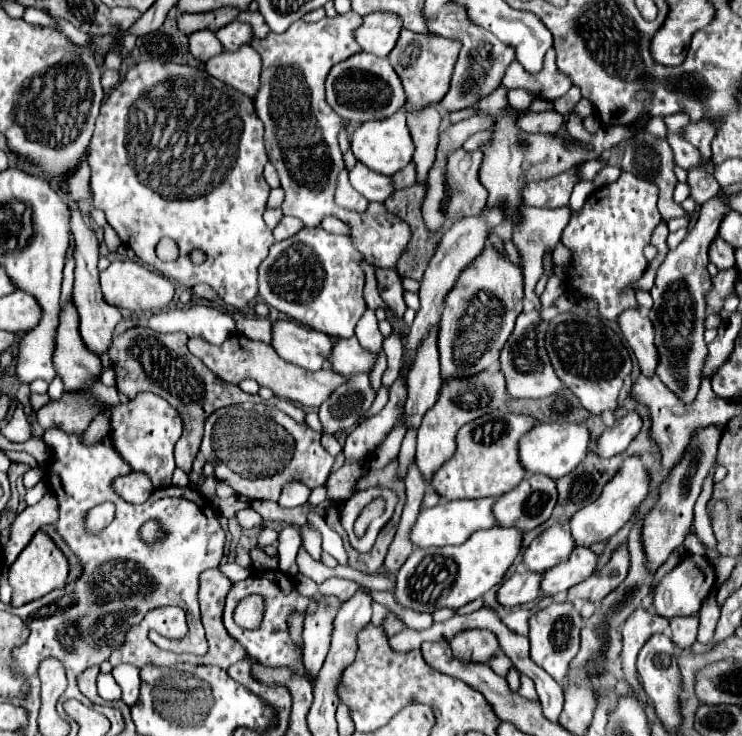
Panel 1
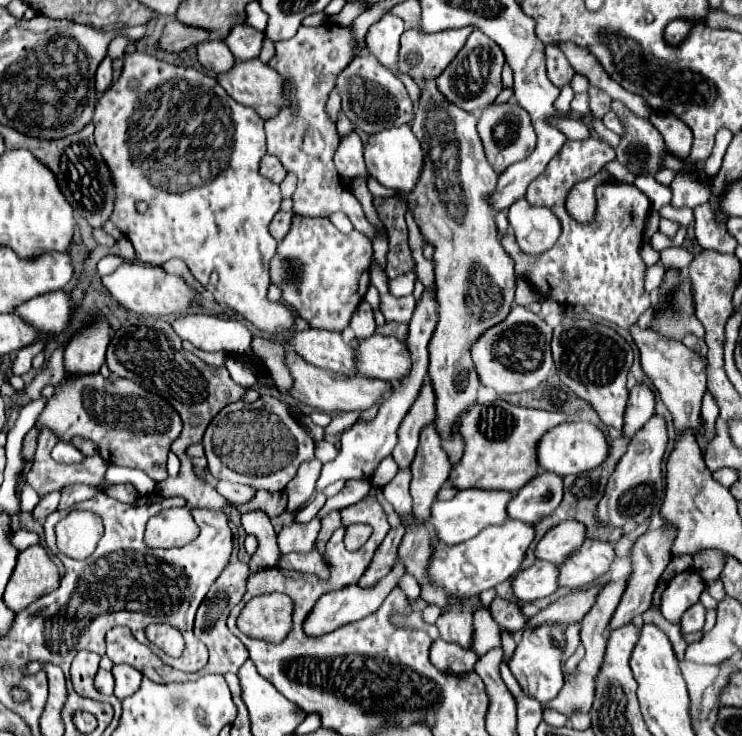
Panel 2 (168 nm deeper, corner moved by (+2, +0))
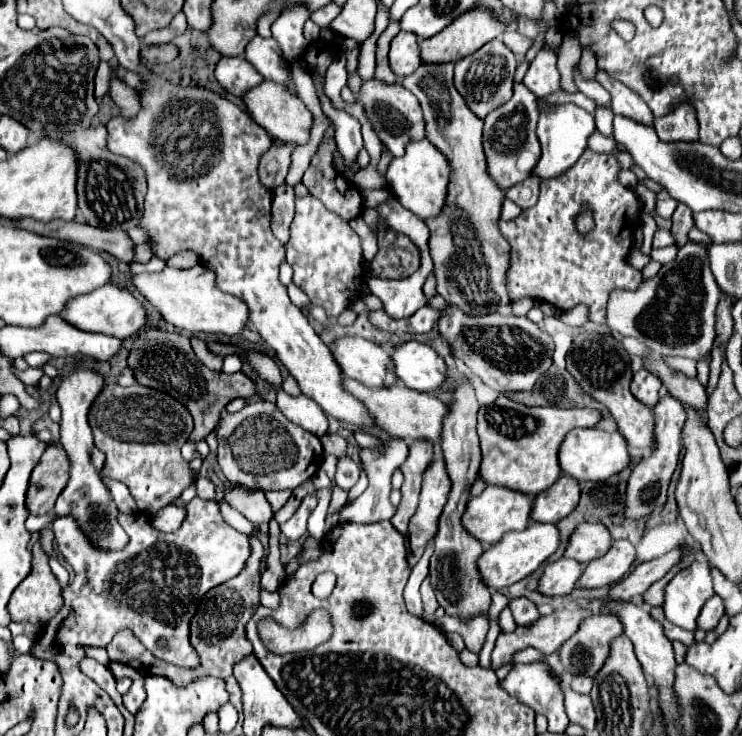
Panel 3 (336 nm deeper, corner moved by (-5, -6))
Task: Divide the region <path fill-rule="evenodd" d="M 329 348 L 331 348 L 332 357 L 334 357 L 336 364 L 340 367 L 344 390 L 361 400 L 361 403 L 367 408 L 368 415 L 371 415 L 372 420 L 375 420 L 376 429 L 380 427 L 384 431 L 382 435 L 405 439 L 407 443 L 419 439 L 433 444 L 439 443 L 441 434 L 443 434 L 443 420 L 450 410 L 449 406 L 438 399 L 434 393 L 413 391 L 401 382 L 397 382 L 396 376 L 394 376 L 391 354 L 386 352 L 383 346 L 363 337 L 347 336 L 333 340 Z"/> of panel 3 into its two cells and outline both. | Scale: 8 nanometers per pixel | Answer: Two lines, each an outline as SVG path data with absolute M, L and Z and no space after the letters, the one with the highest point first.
M359 336L333 340L329 346L343 378L354 379L371 388L397 383L391 354L383 346Z
M343 378L343 388L347 393L361 400L361 403L367 408L368 415L375 420L376 429L380 427L384 431L382 435L405 439L407 443L422 439L435 444L441 440L443 420L450 408L434 393L413 391L401 382L389 387L371 388L349 378Z

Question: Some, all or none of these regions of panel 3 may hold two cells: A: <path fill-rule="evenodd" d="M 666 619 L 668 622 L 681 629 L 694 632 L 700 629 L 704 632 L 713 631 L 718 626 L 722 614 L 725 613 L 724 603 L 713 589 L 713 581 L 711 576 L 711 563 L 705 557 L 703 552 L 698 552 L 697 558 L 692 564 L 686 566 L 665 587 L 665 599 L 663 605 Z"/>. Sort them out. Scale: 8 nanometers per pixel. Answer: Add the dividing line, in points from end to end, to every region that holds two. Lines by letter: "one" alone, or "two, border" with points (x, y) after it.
A: two, border (715, 594), (701, 607), (697, 614), (697, 628)

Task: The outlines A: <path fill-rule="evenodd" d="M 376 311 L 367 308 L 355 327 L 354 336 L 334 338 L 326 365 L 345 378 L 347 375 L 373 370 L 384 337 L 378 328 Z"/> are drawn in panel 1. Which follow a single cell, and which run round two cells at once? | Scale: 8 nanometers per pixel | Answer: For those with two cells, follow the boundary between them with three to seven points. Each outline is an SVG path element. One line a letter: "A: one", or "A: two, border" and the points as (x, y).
A: two, border (353, 336), (366, 350), (376, 353)

